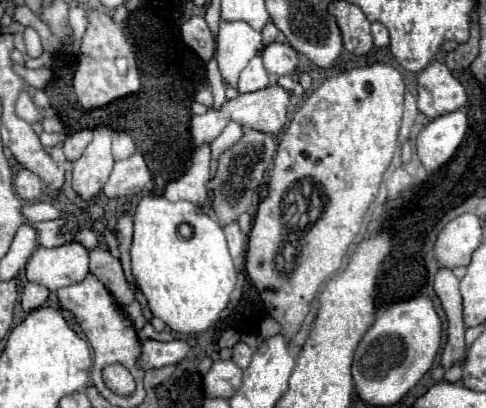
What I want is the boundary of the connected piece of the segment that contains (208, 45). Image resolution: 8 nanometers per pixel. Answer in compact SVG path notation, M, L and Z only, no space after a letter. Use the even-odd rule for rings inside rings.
M190 17L182 27L180 27L182 39L188 47L192 47L202 61L208 61L214 51L214 39L212 33L204 21L204 17Z

